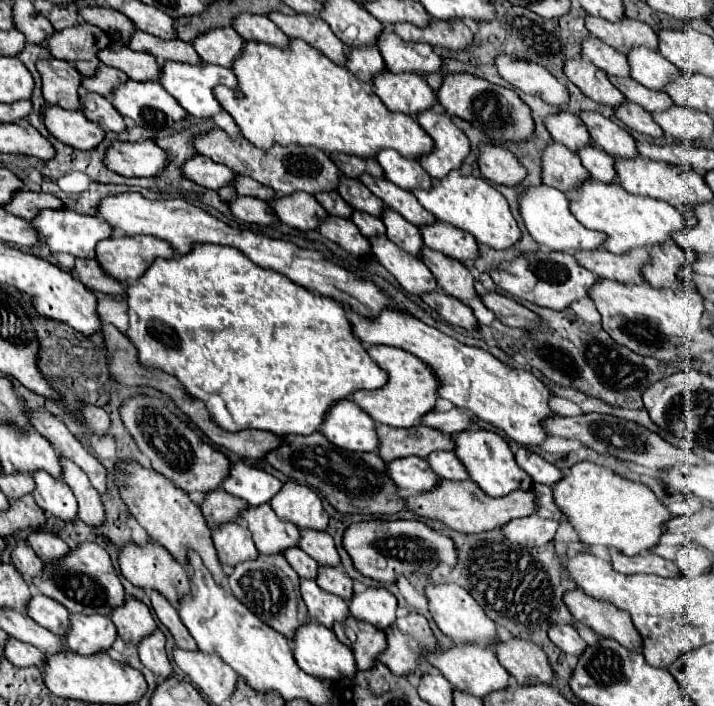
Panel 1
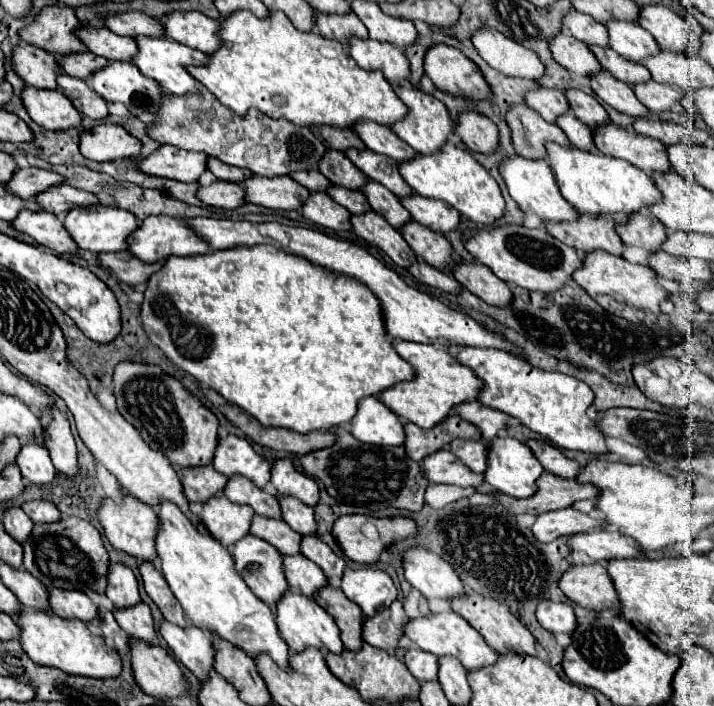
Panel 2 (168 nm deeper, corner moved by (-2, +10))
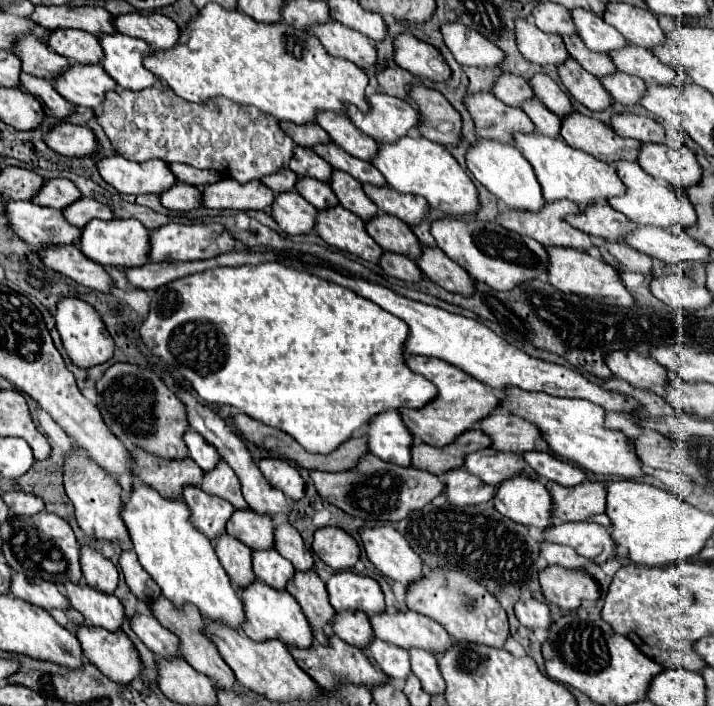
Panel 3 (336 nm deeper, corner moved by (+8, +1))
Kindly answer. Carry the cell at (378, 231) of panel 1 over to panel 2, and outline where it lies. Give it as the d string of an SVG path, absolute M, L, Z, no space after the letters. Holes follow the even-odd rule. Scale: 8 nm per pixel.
M330 185L326 191L338 205L342 205L344 209L348 209L352 215L354 213L364 213L370 211L368 201L364 199L364 195L360 191L352 191L352 189L344 189L338 185Z

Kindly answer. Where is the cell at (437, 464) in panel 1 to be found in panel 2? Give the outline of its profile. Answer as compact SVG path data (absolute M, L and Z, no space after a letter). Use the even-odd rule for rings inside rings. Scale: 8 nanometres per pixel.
M456 439L452 441L450 451L476 473L484 473L488 469L488 443L486 441Z

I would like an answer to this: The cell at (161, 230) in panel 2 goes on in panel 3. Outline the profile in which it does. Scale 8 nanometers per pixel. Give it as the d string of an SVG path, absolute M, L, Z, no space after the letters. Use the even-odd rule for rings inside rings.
M166 224L166 226L160 226L150 232L148 260L150 262L208 260L218 254L230 252L234 246L236 246L236 240L220 224Z

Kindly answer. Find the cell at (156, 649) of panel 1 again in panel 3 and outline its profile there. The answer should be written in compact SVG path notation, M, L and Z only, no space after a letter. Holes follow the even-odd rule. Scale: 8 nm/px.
M66 584L66 596L72 602L72 608L82 612L86 622L92 626L106 628L110 632L120 632L126 618L124 606L114 594L102 594L90 586L70 586Z

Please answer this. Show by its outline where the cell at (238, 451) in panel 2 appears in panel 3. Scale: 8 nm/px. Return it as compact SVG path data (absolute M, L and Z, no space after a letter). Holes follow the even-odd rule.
M188 430L186 432L186 446L188 446L188 452L190 452L190 458L204 470L204 472L210 472L214 470L214 466L222 460L218 450L208 444L202 434L198 434L196 430Z

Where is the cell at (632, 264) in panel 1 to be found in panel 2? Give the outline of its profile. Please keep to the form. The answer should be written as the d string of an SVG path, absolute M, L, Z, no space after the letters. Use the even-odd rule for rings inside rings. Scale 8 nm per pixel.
M578 213L576 221L544 223L544 227L552 237L574 247L578 255L590 253L594 249L622 255L622 241L614 231L614 225L624 221L624 213L612 213L612 217L584 217L582 213Z

